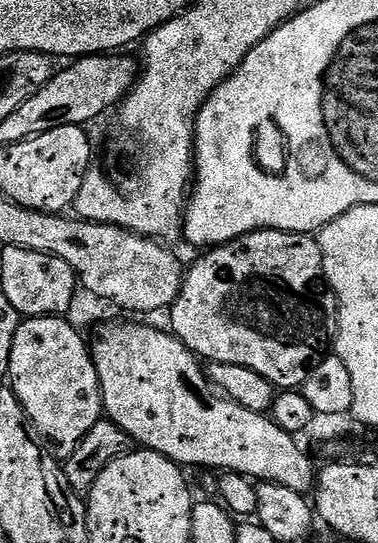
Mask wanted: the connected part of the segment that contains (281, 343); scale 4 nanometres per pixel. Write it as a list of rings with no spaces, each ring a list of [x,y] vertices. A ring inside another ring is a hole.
[[[254,231],[243,235],[240,239],[235,239],[232,243],[225,243],[222,247],[204,250],[200,255],[203,256],[192,267],[186,268],[181,293],[169,309],[171,334],[176,335],[193,354],[208,364],[241,365],[241,369],[253,369],[253,373],[261,373],[261,377],[265,377],[265,381],[269,381],[277,389],[302,388],[309,373],[313,373],[313,369],[317,369],[317,365],[326,359],[332,350],[335,329],[339,325],[339,302],[335,300],[335,294],[331,292],[331,288],[327,286],[327,280],[323,277],[323,262],[318,238],[311,233],[293,231]]]

